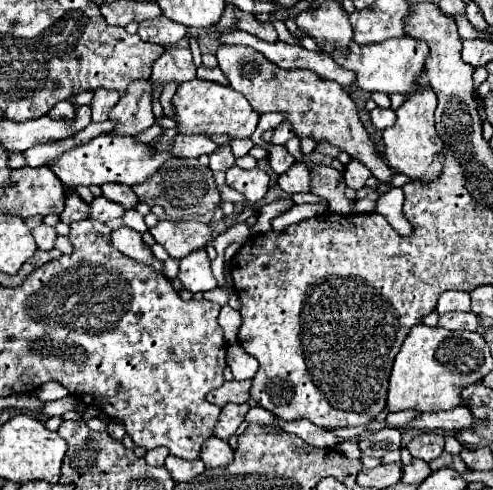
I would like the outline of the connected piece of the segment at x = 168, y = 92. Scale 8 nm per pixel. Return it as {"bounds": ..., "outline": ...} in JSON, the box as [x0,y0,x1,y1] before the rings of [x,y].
{"bounds":[159,83,178,118],"outline":[[[168,83],[162,90],[159,100],[164,109],[165,116],[169,118],[174,117],[174,107],[172,104],[172,98],[177,90],[178,85],[176,83]]]}

